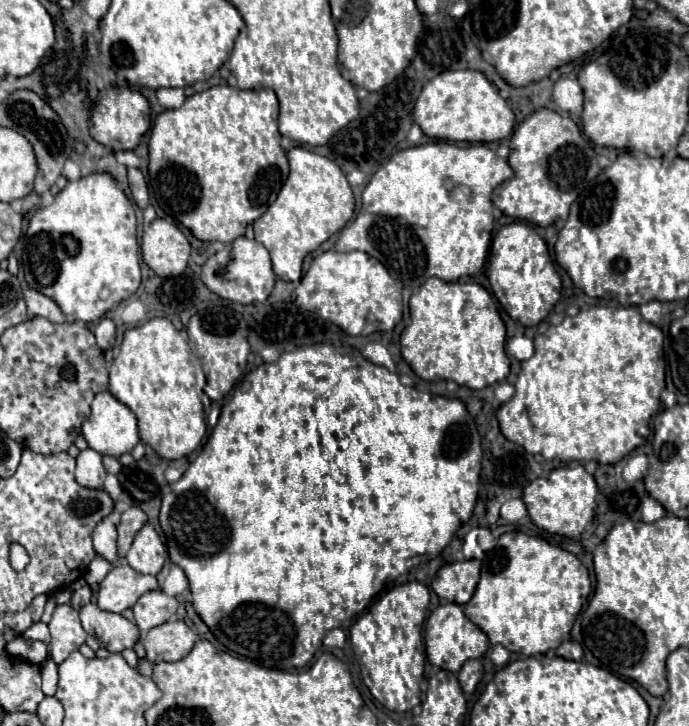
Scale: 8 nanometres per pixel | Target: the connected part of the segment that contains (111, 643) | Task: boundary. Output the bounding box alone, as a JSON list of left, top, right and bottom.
[80,601,140,654]

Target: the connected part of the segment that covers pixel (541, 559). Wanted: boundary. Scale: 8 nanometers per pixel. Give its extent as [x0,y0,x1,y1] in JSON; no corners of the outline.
[462,532,592,656]

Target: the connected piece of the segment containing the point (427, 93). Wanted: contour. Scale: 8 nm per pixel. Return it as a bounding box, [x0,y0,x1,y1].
[412,70,514,142]

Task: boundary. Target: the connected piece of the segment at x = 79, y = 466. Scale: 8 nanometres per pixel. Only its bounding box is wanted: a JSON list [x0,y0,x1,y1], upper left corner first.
[76,448,106,488]

